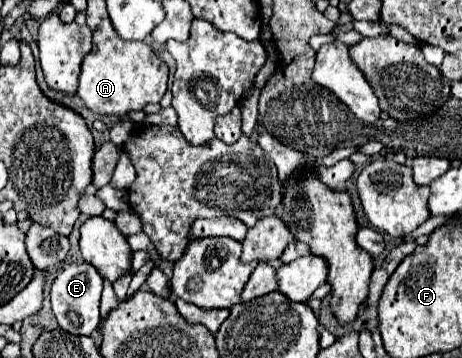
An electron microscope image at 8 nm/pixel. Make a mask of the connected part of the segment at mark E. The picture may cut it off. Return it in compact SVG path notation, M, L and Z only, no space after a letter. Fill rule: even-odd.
M87 262L71 264L57 274L51 284L51 310L59 322L59 328L77 336L91 336L99 324L99 302L101 302L103 278Z

